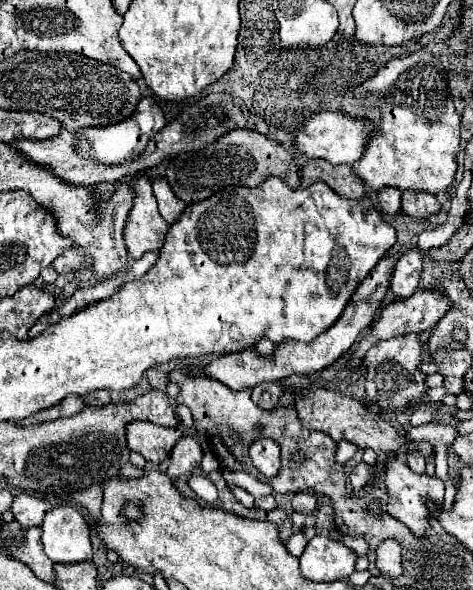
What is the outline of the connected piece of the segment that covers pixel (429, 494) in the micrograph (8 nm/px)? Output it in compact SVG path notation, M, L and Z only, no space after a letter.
M388 458L384 462L384 482L386 482L386 490L388 490L388 506L386 512L392 514L396 520L404 522L418 538L424 536L424 532L430 528L428 518L432 518L428 514L428 508L424 504L426 498L434 500L436 504L442 504L444 500L444 482L436 476L426 476L426 474L416 474L408 468L408 464L404 460L398 458Z

